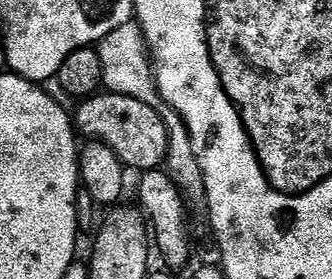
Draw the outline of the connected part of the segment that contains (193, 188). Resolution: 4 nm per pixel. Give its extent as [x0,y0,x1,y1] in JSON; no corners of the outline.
[97,21,217,253]

